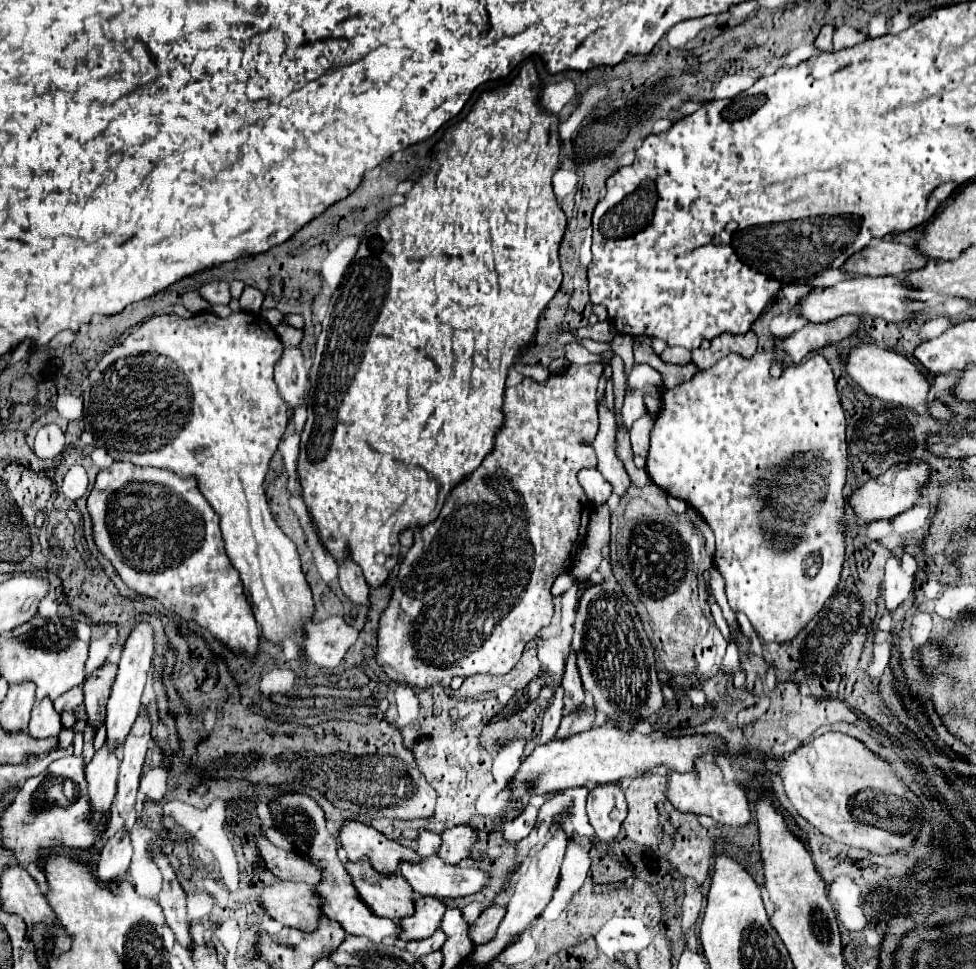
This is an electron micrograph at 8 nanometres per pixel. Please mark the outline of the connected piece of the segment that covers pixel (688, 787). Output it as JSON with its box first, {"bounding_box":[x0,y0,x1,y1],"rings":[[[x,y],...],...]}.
{"bounding_box":[667,757,751,827],"rings":[[[699,757],[695,759],[695,769],[689,773],[677,773],[671,771],[669,779],[667,779],[667,799],[683,813],[695,813],[695,815],[707,815],[711,819],[715,819],[721,825],[729,825],[729,827],[743,827],[749,823],[751,819],[751,811],[749,811],[749,803],[747,803],[747,795],[745,789],[739,787],[735,781],[727,781],[721,773],[721,769],[707,757]]]}

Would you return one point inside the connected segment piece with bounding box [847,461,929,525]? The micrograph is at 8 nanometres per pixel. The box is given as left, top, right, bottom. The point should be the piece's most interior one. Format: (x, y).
(884, 497)

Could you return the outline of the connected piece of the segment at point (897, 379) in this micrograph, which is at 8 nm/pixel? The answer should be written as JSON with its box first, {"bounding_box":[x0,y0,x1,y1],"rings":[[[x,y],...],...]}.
{"bounding_box":[845,343,929,407],"rings":[[[859,343],[849,349],[845,357],[845,373],[855,381],[857,387],[861,387],[867,395],[877,397],[885,403],[897,403],[905,407],[917,407],[919,403],[927,403],[929,393],[929,379],[919,373],[919,369],[907,361],[903,355],[899,355],[893,349],[887,349],[883,345],[867,345]]]}

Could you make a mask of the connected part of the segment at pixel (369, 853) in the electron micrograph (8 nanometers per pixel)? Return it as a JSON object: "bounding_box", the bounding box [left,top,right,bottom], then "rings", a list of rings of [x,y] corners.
{"bounding_box":[339,819,419,873],"rings":[[[347,819],[343,823],[339,831],[339,843],[345,847],[347,857],[351,861],[369,857],[371,865],[379,873],[397,871],[397,865],[401,859],[411,859],[411,861],[419,859],[419,855],[413,849],[403,847],[397,841],[387,839],[377,829],[363,825],[361,821],[353,821],[353,819]]]}

